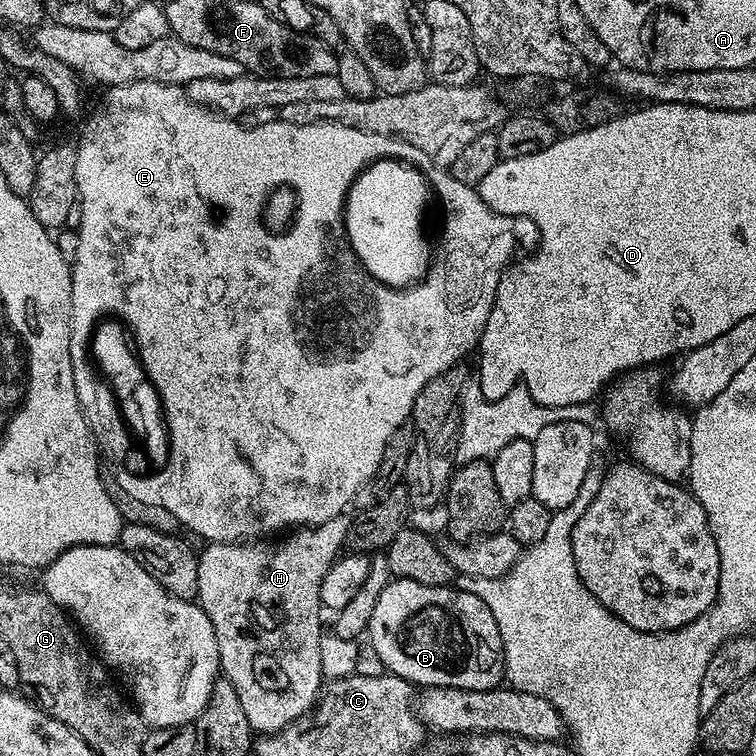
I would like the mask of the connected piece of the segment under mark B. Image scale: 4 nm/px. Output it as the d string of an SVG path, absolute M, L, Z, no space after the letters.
M395 578L389 579L386 590L382 590L382 594L378 594L378 598L370 610L366 640L377 651L378 658L382 660L385 669L391 675L407 680L413 686L425 686L427 688L458 687L465 688L466 690L488 691L491 688L501 687L502 681L505 679L504 647L502 646L502 638L498 634L498 622L494 622L494 614L488 609L486 602L482 602L482 598L478 598L473 592L461 592L455 586L435 588L434 586L422 586L422 582L410 582L409 580L398 580Z

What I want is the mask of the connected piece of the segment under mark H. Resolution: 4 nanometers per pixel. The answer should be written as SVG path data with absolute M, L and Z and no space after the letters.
M341 514L315 526L301 527L285 535L288 536L285 540L208 544L205 552L199 553L198 603L206 618L210 618L218 638L223 679L230 681L234 690L238 690L242 714L246 716L246 722L253 733L277 732L301 716L307 716L322 691L322 578L326 578L326 570L330 570L345 547L349 523L349 517Z

